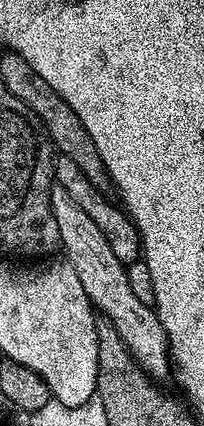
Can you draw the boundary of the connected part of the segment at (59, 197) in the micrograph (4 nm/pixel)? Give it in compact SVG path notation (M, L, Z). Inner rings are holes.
M61 186L52 187L52 211L58 224L63 257L72 265L74 272L78 272L78 280L82 280L82 288L86 288L86 296L93 307L107 321L112 322L118 336L122 336L126 348L132 354L132 359L151 378L161 380L167 374L169 377L170 355L166 332L155 309L142 304L142 300L134 296L125 263L120 262L118 256L114 256L110 244L106 244L106 236L102 236L102 231L94 225L94 220L90 220L90 216L86 216L86 212L82 212L82 208L78 208L78 204L70 200L70 196L66 196Z

